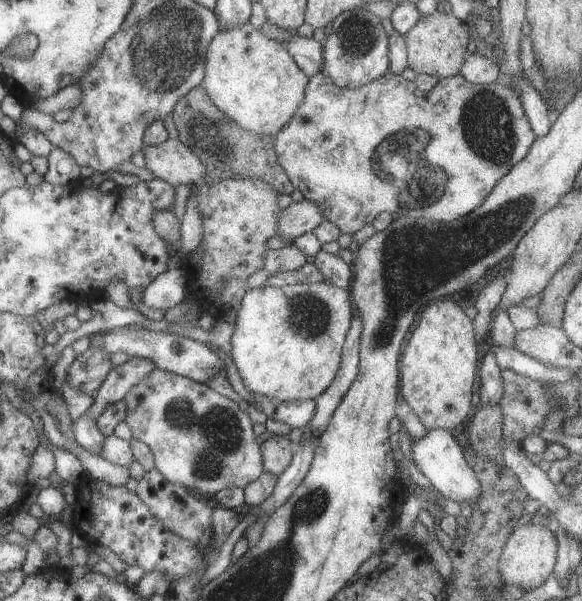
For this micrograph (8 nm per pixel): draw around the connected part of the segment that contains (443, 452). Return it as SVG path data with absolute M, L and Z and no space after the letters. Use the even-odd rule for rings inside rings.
M437 428L429 430L423 438L414 441L412 446L413 463L427 477L435 490L444 495L444 499L454 500L460 505L467 502L467 504L475 506L481 496L481 484L477 480L474 469L467 464L465 454L455 438L455 433Z

